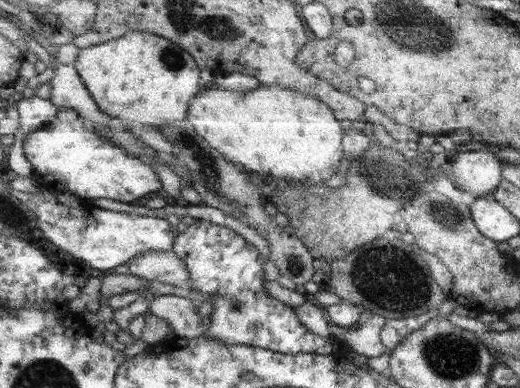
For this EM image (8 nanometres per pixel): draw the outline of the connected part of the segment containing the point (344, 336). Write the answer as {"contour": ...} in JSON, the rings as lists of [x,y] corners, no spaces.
{"contour":[[[365,309],[359,325],[351,329],[331,323],[330,337],[346,344],[350,351],[365,355],[367,358],[379,357],[383,353],[390,353],[381,342],[381,329],[385,321],[387,318]]]}

